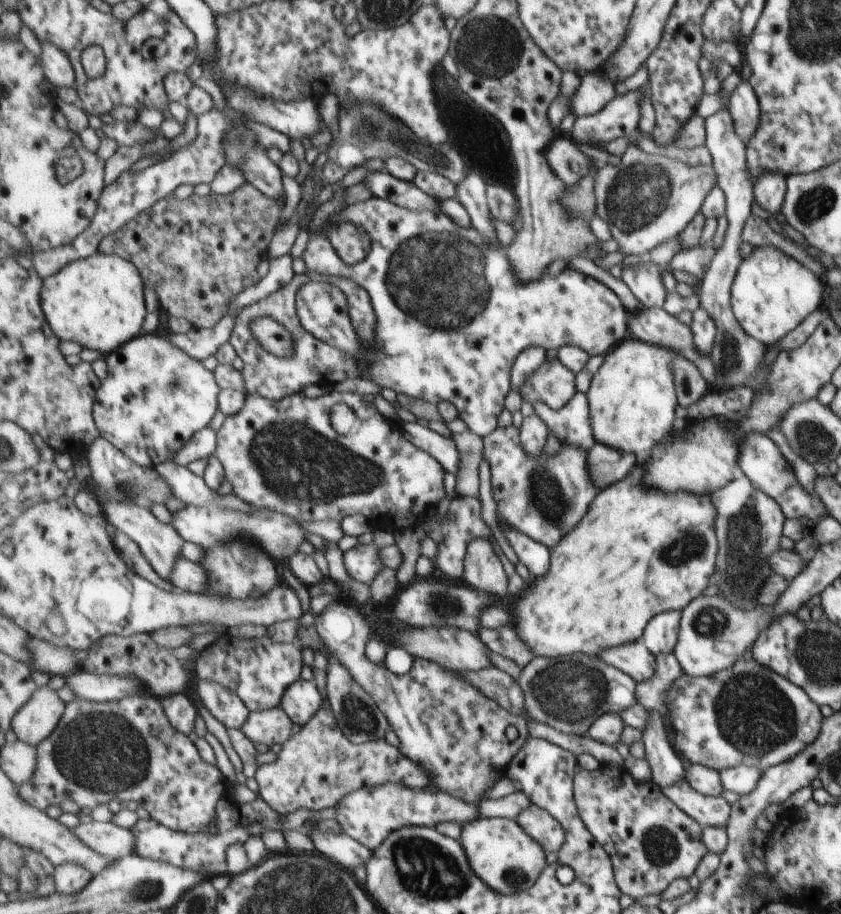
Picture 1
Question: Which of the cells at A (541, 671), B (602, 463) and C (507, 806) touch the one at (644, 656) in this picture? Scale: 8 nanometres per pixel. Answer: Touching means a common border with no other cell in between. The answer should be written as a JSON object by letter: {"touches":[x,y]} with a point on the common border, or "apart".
{"A":{"touches":[618,668]},"B":"apart","C":"apart"}

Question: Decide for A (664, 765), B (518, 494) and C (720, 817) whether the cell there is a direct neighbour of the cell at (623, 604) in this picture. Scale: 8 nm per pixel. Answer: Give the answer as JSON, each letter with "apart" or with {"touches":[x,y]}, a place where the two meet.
{"A":"apart","B":{"touches":[577,523]},"C":"apart"}

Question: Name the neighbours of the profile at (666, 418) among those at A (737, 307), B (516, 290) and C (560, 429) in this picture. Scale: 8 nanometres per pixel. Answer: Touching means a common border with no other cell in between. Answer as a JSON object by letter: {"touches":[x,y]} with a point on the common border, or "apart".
{"A":"apart","B":{"touches":[616,345]},"C":{"touches":[590,417]}}

